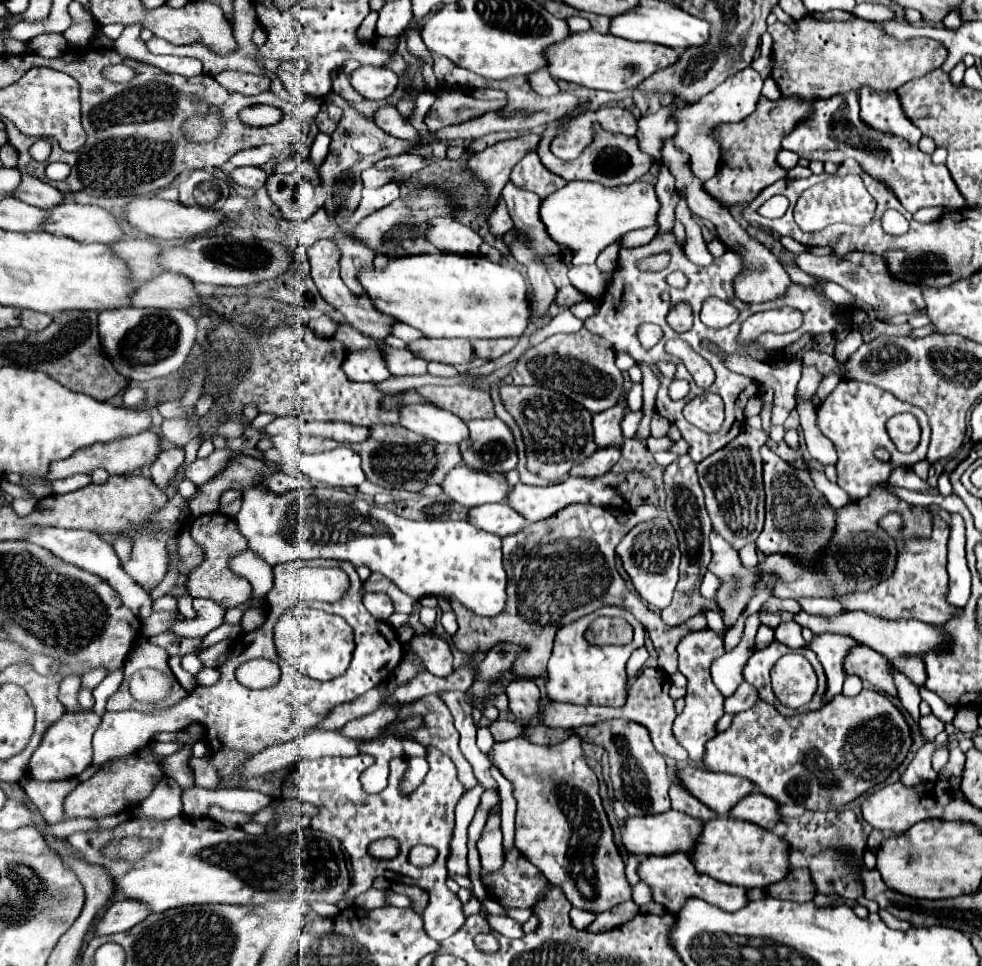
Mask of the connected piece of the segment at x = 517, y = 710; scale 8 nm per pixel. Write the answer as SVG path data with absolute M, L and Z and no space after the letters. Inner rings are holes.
M516 679L508 685L506 695L510 699L510 711L518 719L532 719L540 711L540 689L530 679Z

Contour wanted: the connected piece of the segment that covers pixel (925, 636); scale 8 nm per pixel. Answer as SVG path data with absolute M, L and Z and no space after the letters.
M852 611L840 615L840 617L832 617L832 619L824 619L824 617L814 617L808 613L798 613L796 623L802 627L812 629L814 633L828 633L828 631L836 631L836 633L846 633L854 639L858 639L862 645L868 645L876 651L880 651L882 655L886 655L888 659L896 659L898 655L918 655L918 653L926 653L930 649L938 649L944 645L944 637L938 631L936 625L930 623L922 623L916 619L882 619L882 617L872 617L866 615L862 611Z

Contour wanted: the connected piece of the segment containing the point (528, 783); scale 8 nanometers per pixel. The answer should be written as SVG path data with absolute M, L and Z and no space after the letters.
M574 731L568 739L550 747L536 745L524 737L496 743L490 761L512 783L518 801L518 851L522 851L522 855L526 855L548 881L564 889L568 901L574 905L570 911L574 927L584 929L596 919L594 913L608 911L614 905L632 899L624 861L614 843L614 831L598 795L598 779L586 765L580 737Z

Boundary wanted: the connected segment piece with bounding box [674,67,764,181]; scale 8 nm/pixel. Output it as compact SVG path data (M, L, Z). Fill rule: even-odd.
M746 67L738 71L738 75L726 79L726 83L722 83L720 87L704 95L700 101L686 105L674 113L674 121L678 127L674 135L674 145L690 157L688 163L694 177L698 177L700 181L708 181L714 177L720 163L720 143L714 137L716 129L722 123L738 123L746 119L756 109L756 103L762 97L763 83L762 77L752 67Z

